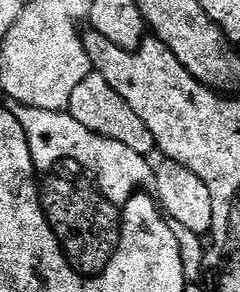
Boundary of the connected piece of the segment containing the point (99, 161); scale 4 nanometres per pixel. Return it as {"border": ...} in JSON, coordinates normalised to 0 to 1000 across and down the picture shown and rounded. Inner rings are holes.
{"border":[[[175,377],[163,380],[167,418],[100,418],[100,445],[117,459],[117,490],[133,545],[150,555],[171,586],[233,568],[288,541],[367,582],[404,582],[433,606],[442,634],[467,647],[458,688],[488,712],[508,712],[533,688],[588,661],[600,637],[638,620],[642,568],[613,538],[579,531],[554,510],[488,479],[433,473],[400,452],[375,449],[354,428],[333,425],[308,394],[263,377]]]}

